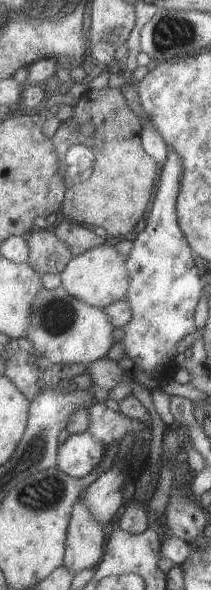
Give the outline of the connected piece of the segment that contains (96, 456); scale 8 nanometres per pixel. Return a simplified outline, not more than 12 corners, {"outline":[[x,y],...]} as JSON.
{"outline":[[91,431],[59,447],[57,467],[72,477],[103,464],[105,450]]}

